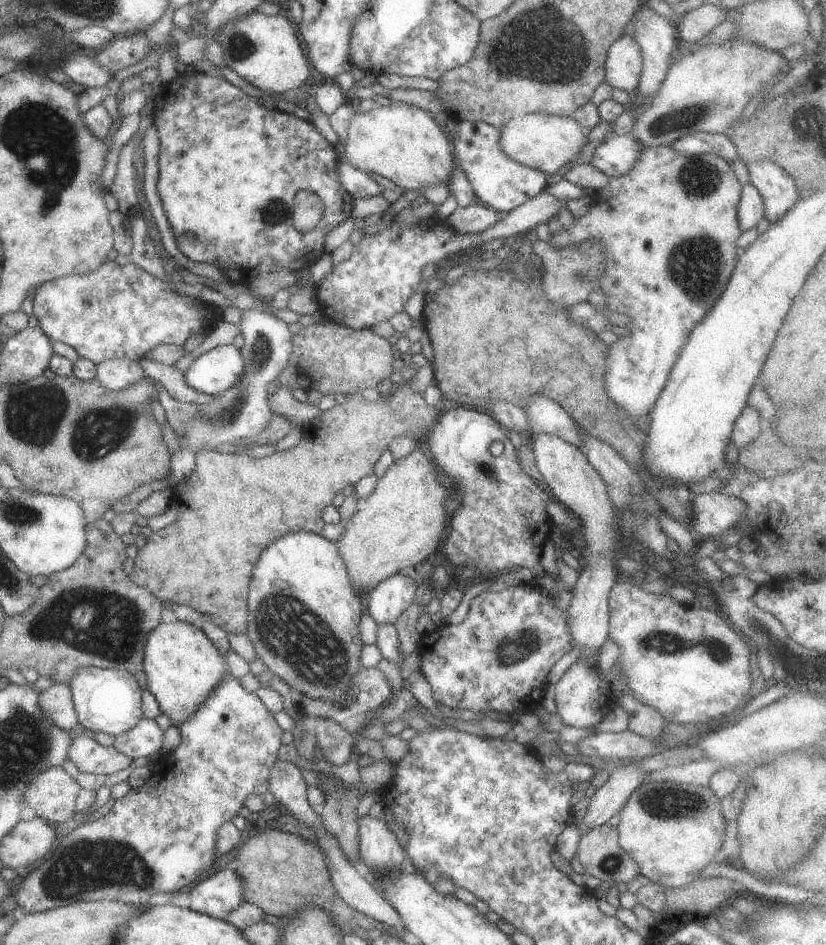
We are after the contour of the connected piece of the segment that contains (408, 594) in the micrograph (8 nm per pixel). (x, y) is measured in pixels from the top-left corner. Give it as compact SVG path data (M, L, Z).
M399 573L379 581L364 597L363 610L377 625L392 625L413 600L418 580Z

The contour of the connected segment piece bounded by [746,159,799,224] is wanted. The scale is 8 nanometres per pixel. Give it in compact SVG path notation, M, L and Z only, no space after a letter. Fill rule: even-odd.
M767 159L746 162L751 185L763 201L764 217L767 222L777 222L798 200L793 179Z

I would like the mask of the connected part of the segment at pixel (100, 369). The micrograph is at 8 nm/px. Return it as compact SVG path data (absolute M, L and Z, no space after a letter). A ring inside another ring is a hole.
M113 357L98 362L95 367L94 379L103 386L103 388L109 390L119 390L124 386L133 384L140 381L141 377L147 377L143 374L142 369L139 367L138 360L131 360L127 357Z

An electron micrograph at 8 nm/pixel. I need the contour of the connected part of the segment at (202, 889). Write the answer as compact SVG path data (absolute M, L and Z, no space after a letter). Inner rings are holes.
M228 868L219 869L209 878L195 883L189 892L175 894L171 900L176 907L221 920L243 902L242 876Z

